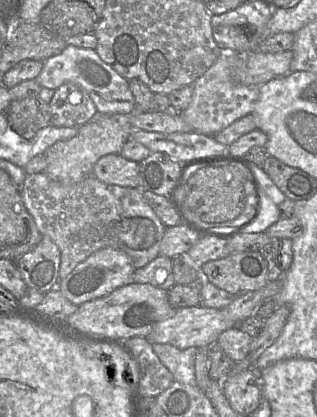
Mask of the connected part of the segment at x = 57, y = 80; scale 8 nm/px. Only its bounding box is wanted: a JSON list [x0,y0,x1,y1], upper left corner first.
[36,46,136,115]

